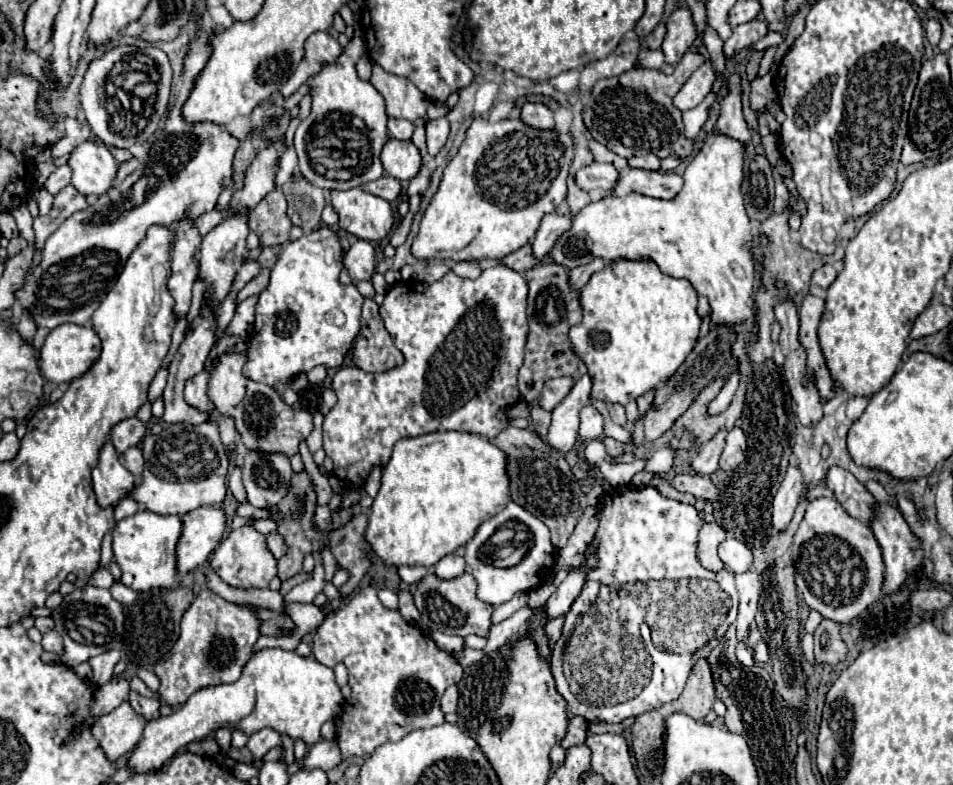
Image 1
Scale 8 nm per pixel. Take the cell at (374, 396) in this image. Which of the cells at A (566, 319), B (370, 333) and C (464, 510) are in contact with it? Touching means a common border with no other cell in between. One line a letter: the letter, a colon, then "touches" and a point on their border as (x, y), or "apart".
A: touches (526, 302)
B: touches (393, 343)
C: touches (431, 432)

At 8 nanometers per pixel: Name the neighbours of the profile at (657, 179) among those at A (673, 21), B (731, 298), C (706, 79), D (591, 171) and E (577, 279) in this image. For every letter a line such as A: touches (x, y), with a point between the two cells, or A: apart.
A: apart
B: touches (649, 195)
C: apart
D: touches (615, 182)
E: apart

